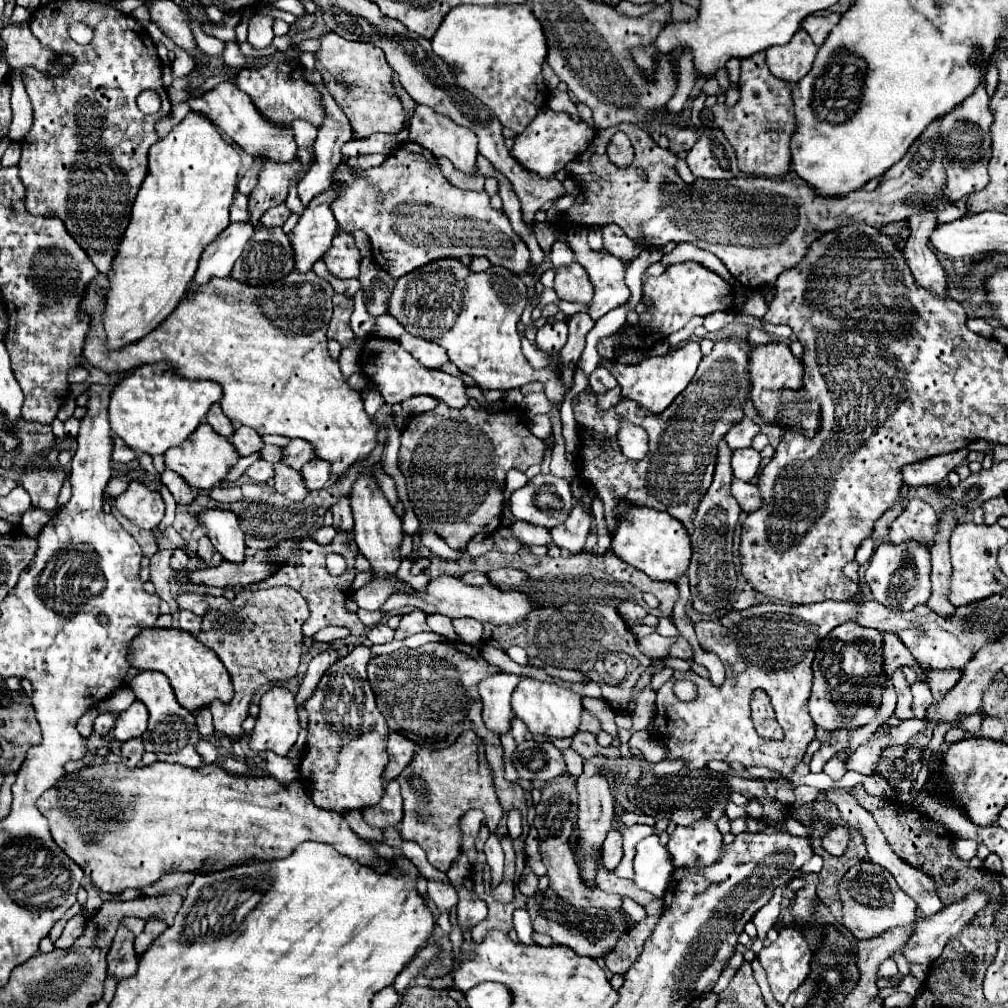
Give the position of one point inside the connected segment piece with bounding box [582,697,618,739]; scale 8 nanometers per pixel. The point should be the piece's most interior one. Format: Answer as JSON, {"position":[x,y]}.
{"position":[599,707]}

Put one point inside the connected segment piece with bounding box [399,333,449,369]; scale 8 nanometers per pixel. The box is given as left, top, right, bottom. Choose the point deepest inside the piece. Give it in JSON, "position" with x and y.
{"position":[430,354]}

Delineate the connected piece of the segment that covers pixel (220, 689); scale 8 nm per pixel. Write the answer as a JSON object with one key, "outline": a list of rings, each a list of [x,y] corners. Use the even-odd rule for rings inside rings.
{"outline":[[[149,627],[139,631],[139,635],[129,643],[129,663],[137,669],[151,669],[167,675],[169,683],[175,689],[177,701],[185,709],[191,709],[191,713],[195,713],[203,705],[209,705],[213,699],[221,699],[227,703],[233,697],[233,685],[229,673],[221,665],[219,657],[215,657],[211,649],[199,643],[193,633],[183,629]]]}

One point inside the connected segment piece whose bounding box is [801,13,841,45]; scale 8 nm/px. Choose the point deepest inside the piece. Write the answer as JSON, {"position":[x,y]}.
{"position":[818,27]}

